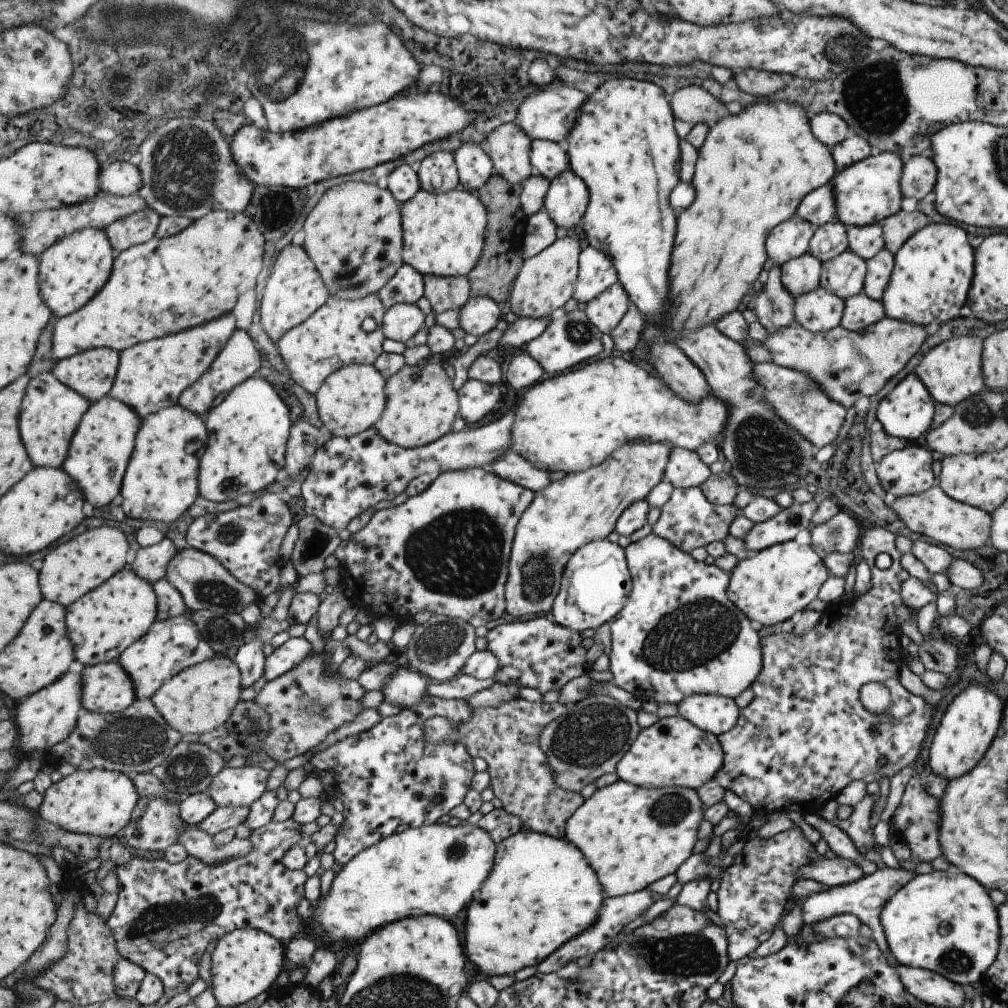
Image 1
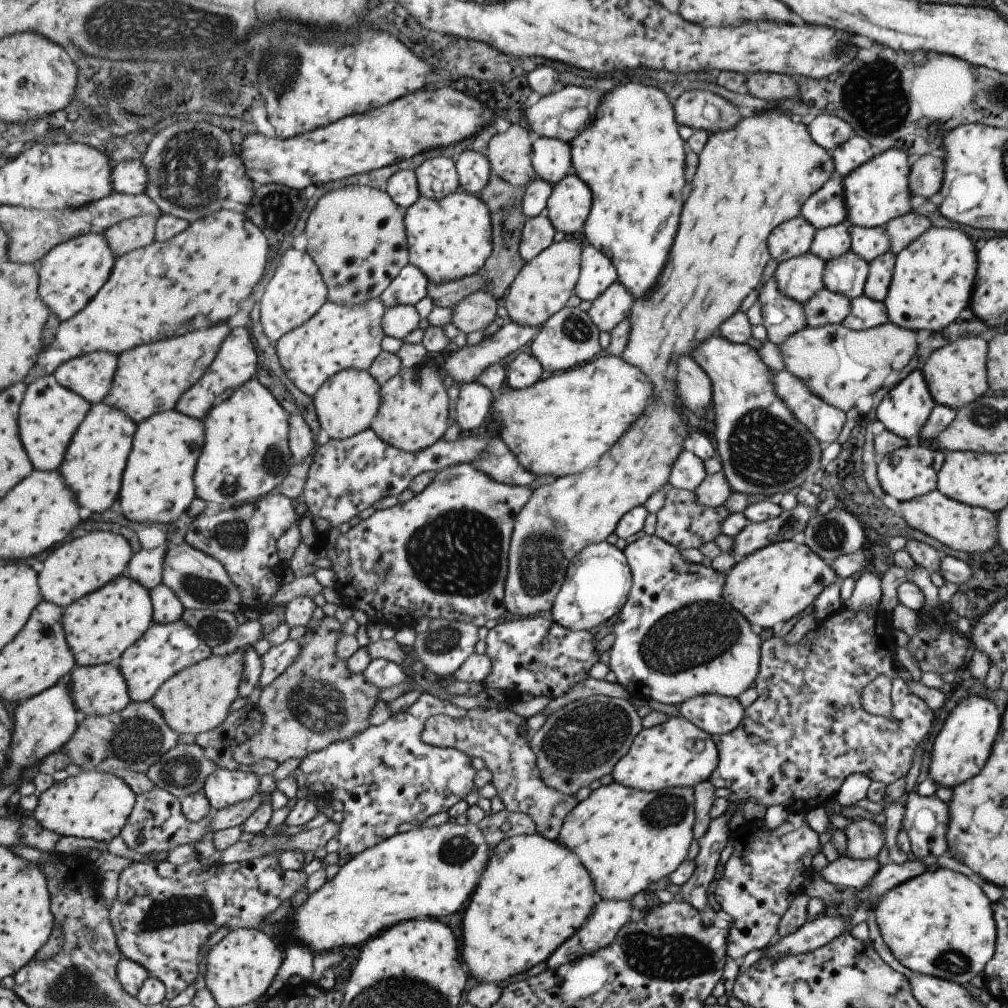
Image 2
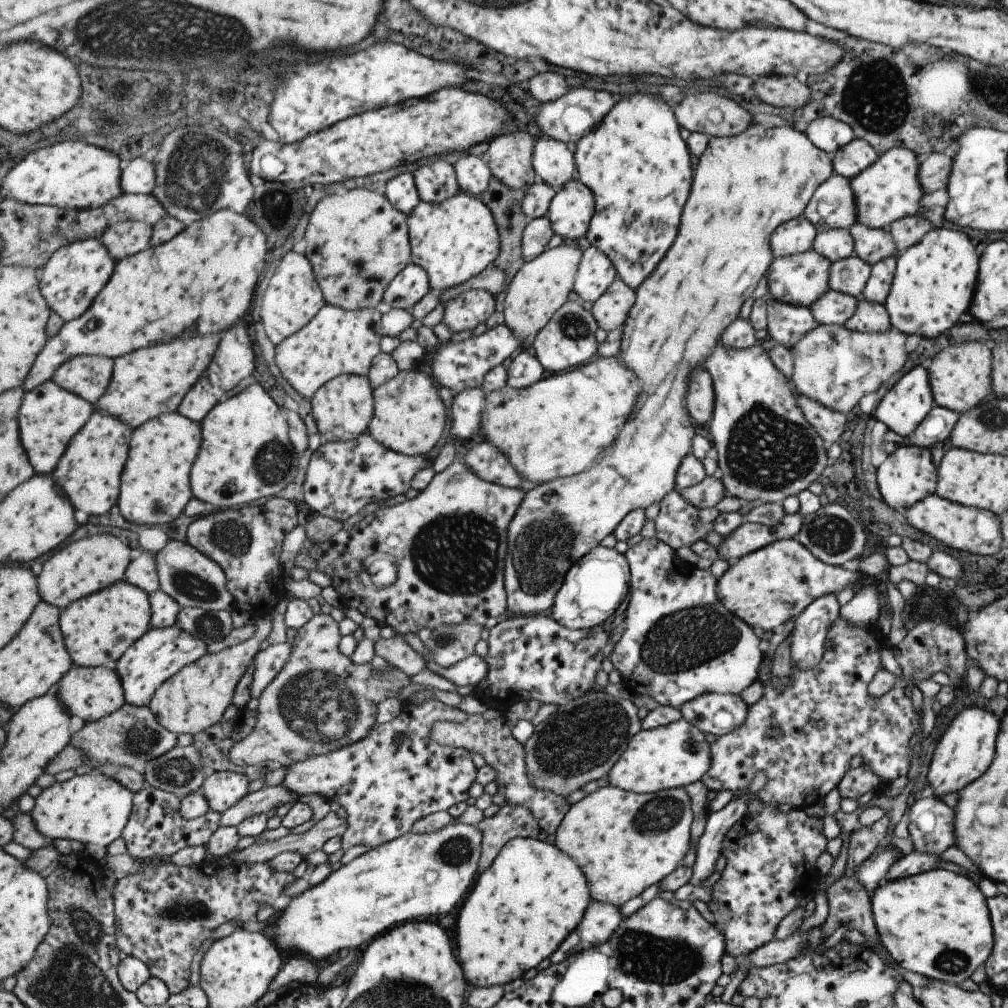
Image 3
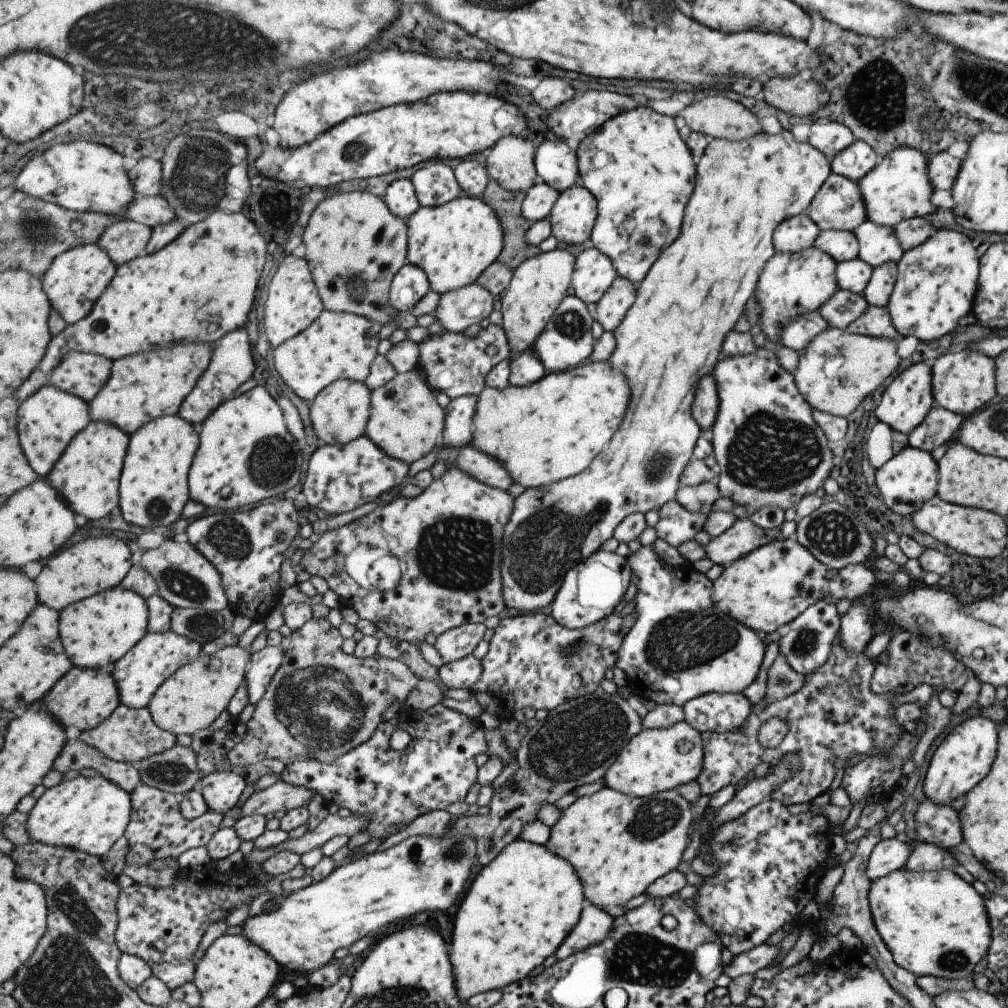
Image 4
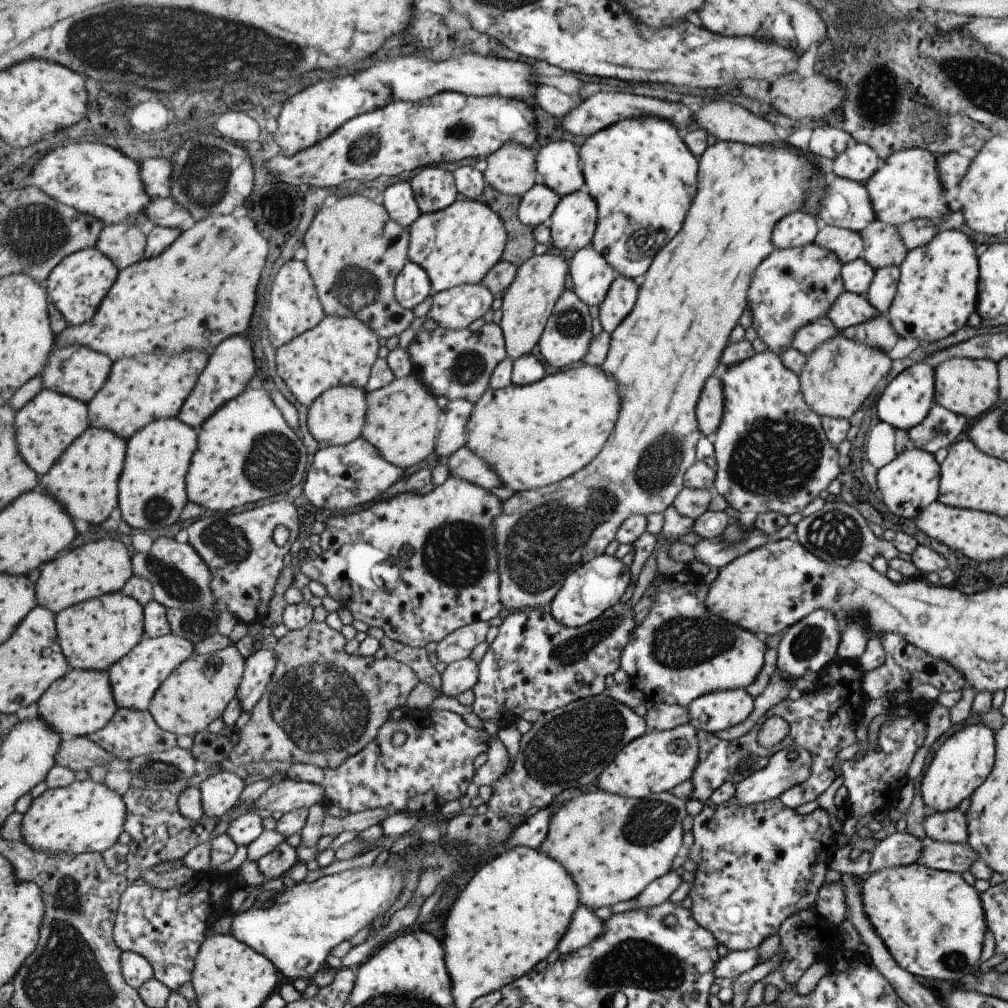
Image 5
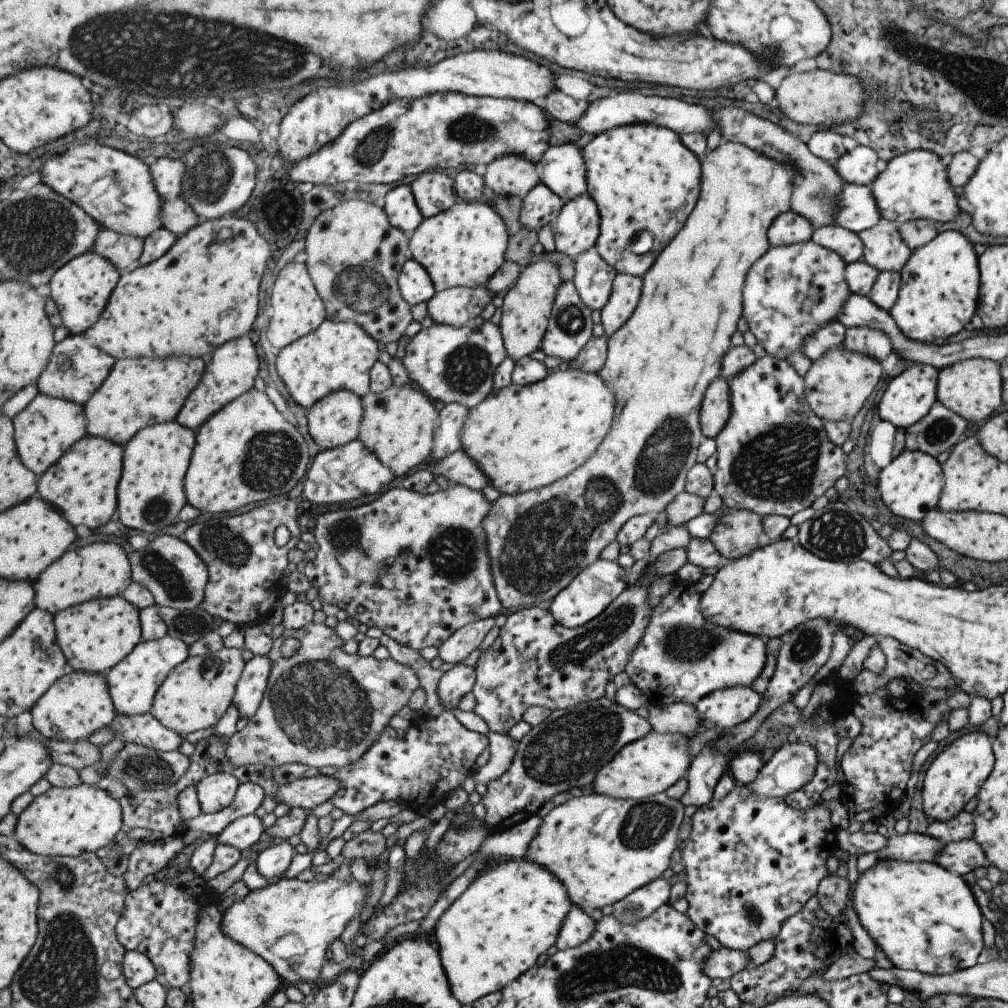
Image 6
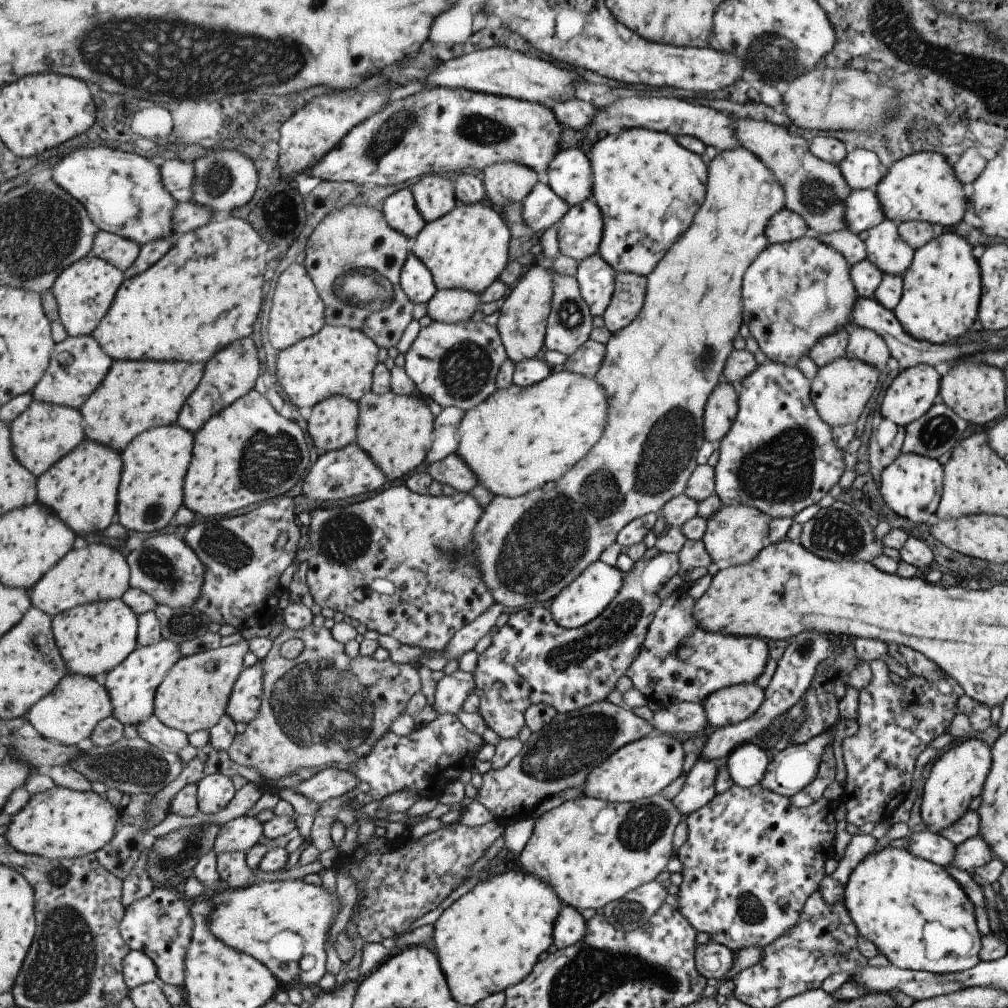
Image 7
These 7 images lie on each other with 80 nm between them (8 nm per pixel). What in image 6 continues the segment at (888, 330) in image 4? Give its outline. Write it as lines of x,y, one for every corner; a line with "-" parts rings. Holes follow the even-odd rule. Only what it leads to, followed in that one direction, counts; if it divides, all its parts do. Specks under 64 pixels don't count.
867,327
846,328
841,346
850,353
868,356
878,363
892,352
889,337
880,330

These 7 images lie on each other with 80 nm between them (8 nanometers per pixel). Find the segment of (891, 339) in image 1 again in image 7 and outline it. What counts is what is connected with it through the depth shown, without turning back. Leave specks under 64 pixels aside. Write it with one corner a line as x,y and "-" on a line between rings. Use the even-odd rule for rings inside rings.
845,356
818,367
810,380
810,398
820,419
831,429
853,425
877,386
878,373
875,367

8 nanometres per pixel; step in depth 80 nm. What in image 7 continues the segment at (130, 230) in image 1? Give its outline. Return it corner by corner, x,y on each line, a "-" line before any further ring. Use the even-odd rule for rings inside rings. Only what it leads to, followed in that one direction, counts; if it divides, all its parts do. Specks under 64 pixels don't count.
100,231
91,255
101,257
125,272
140,258
141,249
137,241
109,231

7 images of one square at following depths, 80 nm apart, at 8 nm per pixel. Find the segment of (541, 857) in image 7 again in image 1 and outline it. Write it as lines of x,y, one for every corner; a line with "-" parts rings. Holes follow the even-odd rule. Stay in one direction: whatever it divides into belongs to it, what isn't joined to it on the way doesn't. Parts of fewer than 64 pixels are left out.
618,779
596,791
568,820
565,838
576,844
588,857
597,878
609,897
630,895
647,889
667,874
675,874
677,867
691,855
697,826
704,817
695,790
683,787
640,787

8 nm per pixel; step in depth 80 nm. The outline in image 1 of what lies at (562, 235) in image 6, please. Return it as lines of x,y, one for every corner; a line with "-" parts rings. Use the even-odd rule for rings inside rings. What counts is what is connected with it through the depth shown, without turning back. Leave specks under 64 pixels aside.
569,169
552,180
544,207
561,228
575,228
584,222
591,202
591,192
575,171

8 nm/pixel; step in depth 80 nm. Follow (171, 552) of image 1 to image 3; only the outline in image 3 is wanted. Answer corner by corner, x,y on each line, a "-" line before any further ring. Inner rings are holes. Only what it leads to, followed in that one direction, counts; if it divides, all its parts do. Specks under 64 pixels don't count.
144,551
139,558
133,560
125,578
129,584
141,588
148,595
161,590
155,555
155,553

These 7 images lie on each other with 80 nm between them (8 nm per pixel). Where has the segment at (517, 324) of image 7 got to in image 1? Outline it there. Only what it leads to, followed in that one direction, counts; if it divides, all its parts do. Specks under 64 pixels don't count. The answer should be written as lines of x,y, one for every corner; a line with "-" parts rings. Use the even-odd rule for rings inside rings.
558,238
549,248
527,259
521,267
512,286
512,293
506,308
518,318
552,318
559,313
571,298
574,298
576,284
580,278
581,244
575,238

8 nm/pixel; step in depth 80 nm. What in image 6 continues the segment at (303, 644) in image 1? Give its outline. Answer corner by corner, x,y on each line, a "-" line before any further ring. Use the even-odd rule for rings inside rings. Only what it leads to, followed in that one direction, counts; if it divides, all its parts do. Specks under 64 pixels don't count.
255,654
246,663
236,688
233,706
237,707
240,718
253,718
264,699
268,680
272,672
272,661
267,654

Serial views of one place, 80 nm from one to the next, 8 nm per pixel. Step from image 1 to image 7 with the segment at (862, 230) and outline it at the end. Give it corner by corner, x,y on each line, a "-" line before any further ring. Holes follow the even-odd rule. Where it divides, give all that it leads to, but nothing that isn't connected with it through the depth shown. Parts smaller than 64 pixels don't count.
887,218
858,234
865,245
866,258
882,273
903,275
911,264
914,250
898,235
897,223

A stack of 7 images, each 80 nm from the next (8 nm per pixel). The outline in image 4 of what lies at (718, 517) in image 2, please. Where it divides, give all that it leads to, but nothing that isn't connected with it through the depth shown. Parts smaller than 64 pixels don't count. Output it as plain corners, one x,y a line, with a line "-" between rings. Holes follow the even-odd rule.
669,501
658,510
659,520
656,524
657,536
667,544
676,546
688,541
702,530
707,515
688,513
677,502

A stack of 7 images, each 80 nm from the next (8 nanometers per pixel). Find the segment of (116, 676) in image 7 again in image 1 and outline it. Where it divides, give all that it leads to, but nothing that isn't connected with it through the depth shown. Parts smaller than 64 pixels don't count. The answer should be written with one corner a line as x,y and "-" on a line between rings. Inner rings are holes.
189,613
153,624
149,632
133,643
119,658
120,665
130,674
136,685
137,699
152,699
164,684
185,669
205,662
216,652
204,639
198,624

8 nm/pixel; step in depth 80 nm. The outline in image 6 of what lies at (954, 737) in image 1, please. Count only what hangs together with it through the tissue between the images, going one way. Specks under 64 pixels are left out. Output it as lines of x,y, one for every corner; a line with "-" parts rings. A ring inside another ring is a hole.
967,732
945,746
927,766
921,786
922,811
928,822
948,821
964,810
965,804
975,797
993,768
991,738
980,732

